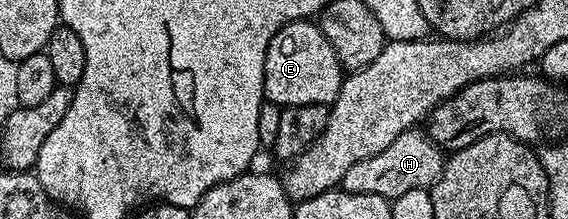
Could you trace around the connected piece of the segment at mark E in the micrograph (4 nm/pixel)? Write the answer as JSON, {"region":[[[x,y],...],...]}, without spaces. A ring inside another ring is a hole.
{"region":[[[302,19],[300,21],[288,21],[286,25],[280,29],[275,36],[270,39],[269,46],[267,47],[267,59],[265,60],[265,96],[274,105],[282,107],[286,105],[327,105],[333,104],[333,100],[339,95],[341,90],[341,83],[343,80],[343,70],[339,59],[335,55],[335,51],[331,47],[331,43],[327,43],[327,35],[323,35],[320,24],[313,19]]]}

